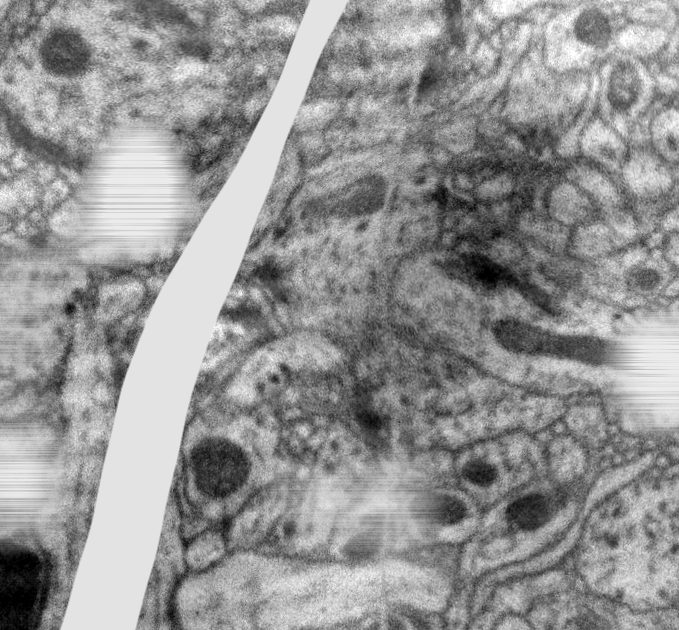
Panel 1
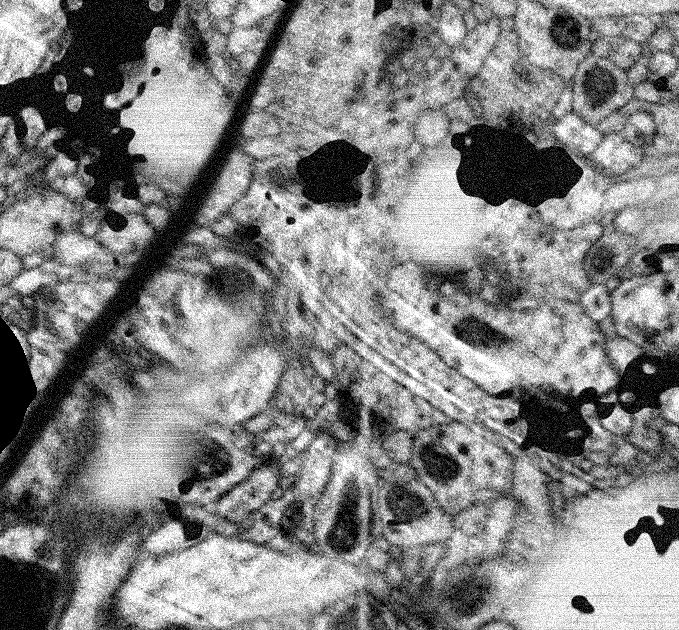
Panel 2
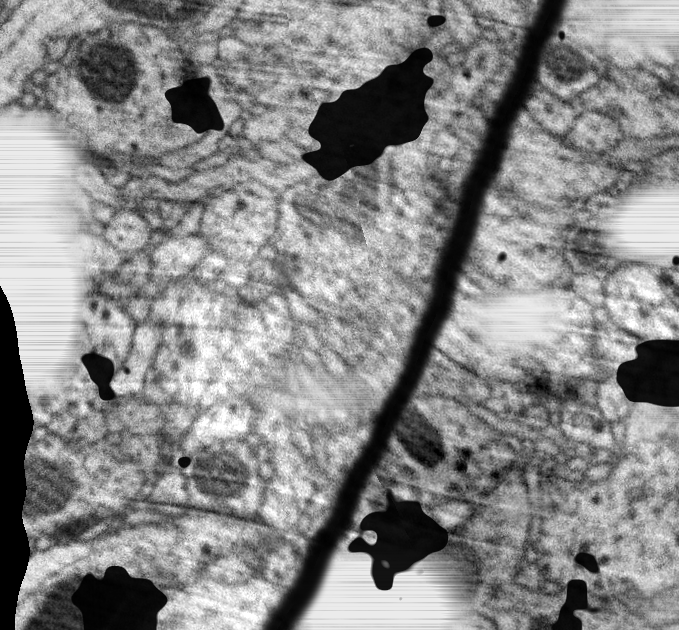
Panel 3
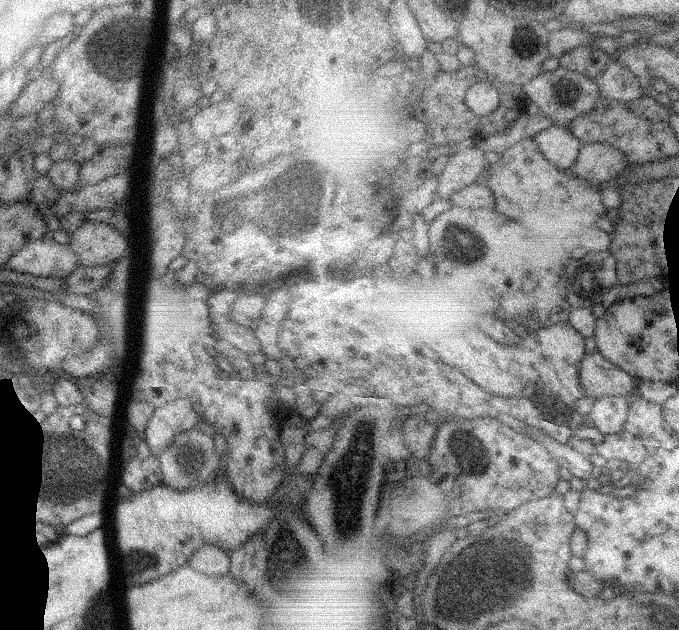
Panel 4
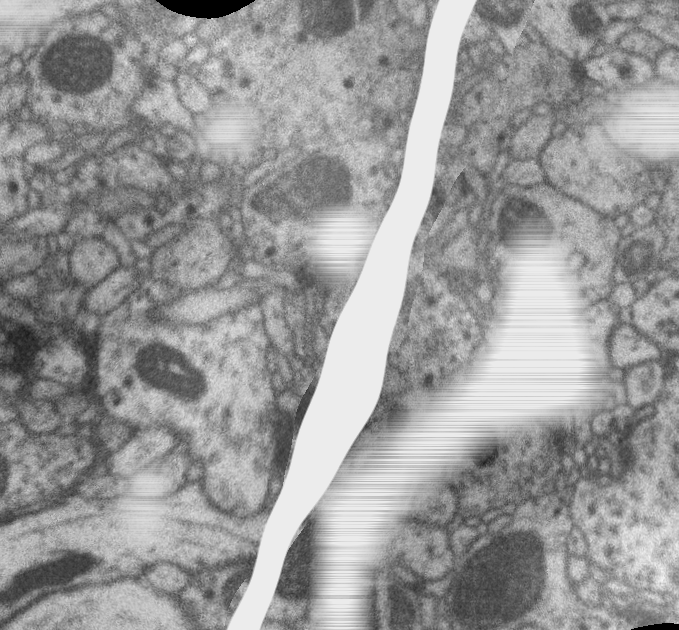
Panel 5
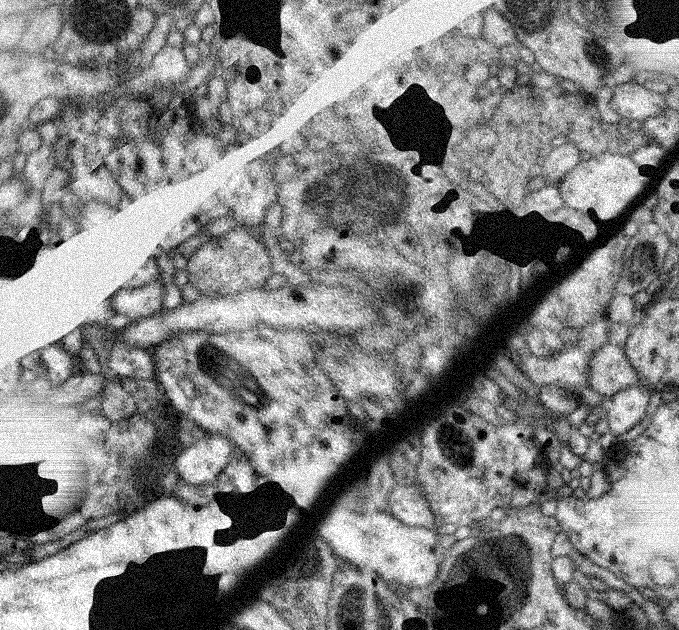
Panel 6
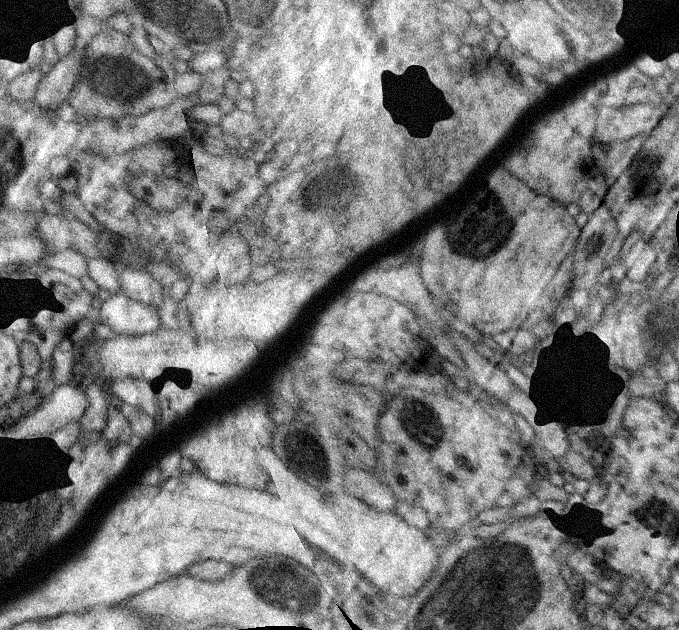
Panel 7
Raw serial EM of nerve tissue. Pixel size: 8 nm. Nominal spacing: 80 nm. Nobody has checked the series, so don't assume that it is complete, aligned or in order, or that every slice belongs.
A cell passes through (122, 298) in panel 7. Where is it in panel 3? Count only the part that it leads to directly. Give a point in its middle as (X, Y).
(171, 259)

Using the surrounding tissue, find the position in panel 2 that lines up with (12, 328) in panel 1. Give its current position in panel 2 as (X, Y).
(68, 333)

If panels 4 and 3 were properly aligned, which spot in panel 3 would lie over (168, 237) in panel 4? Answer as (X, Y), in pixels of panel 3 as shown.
(260, 224)

